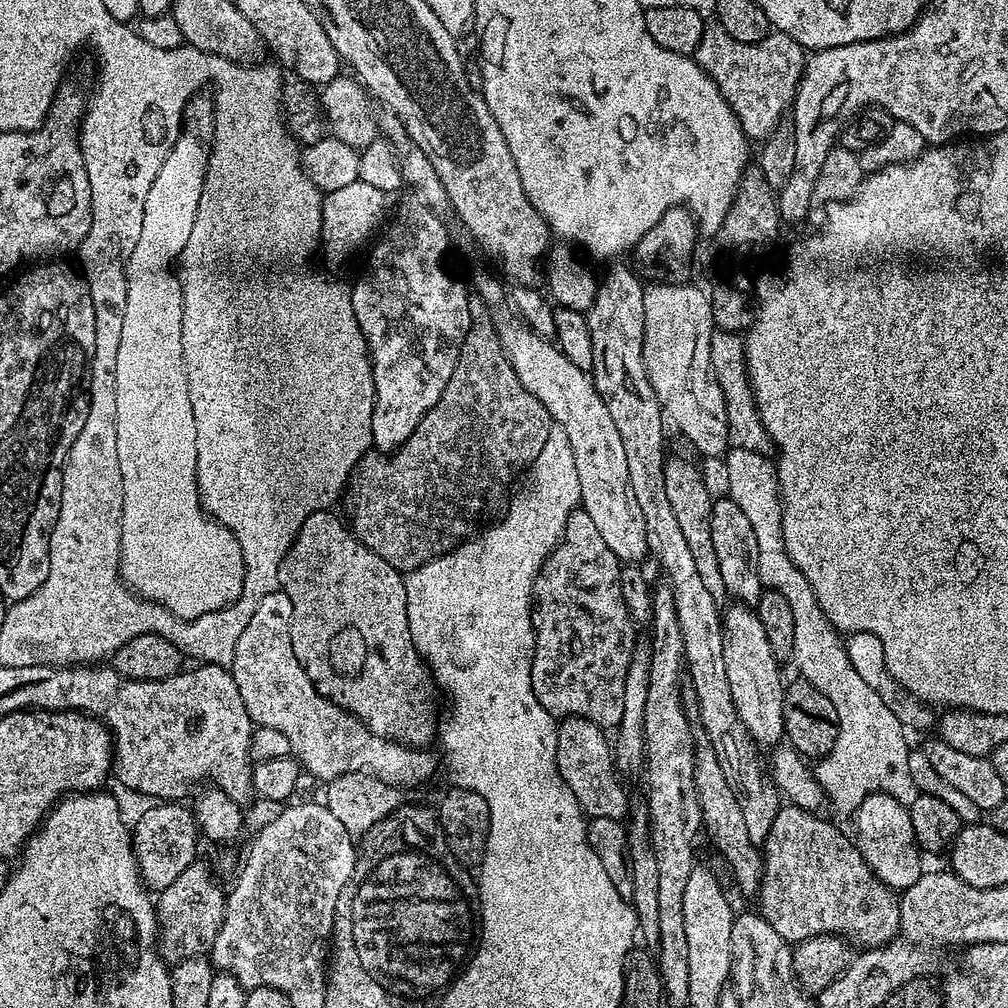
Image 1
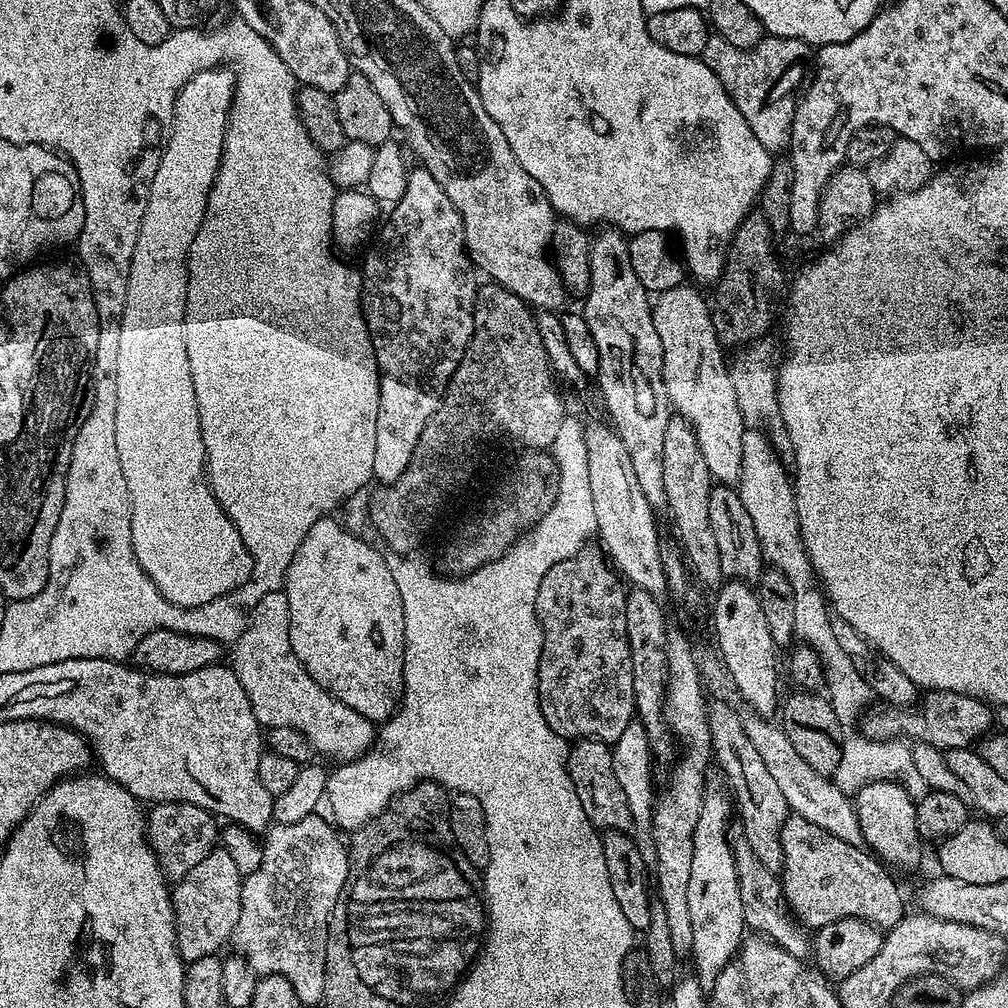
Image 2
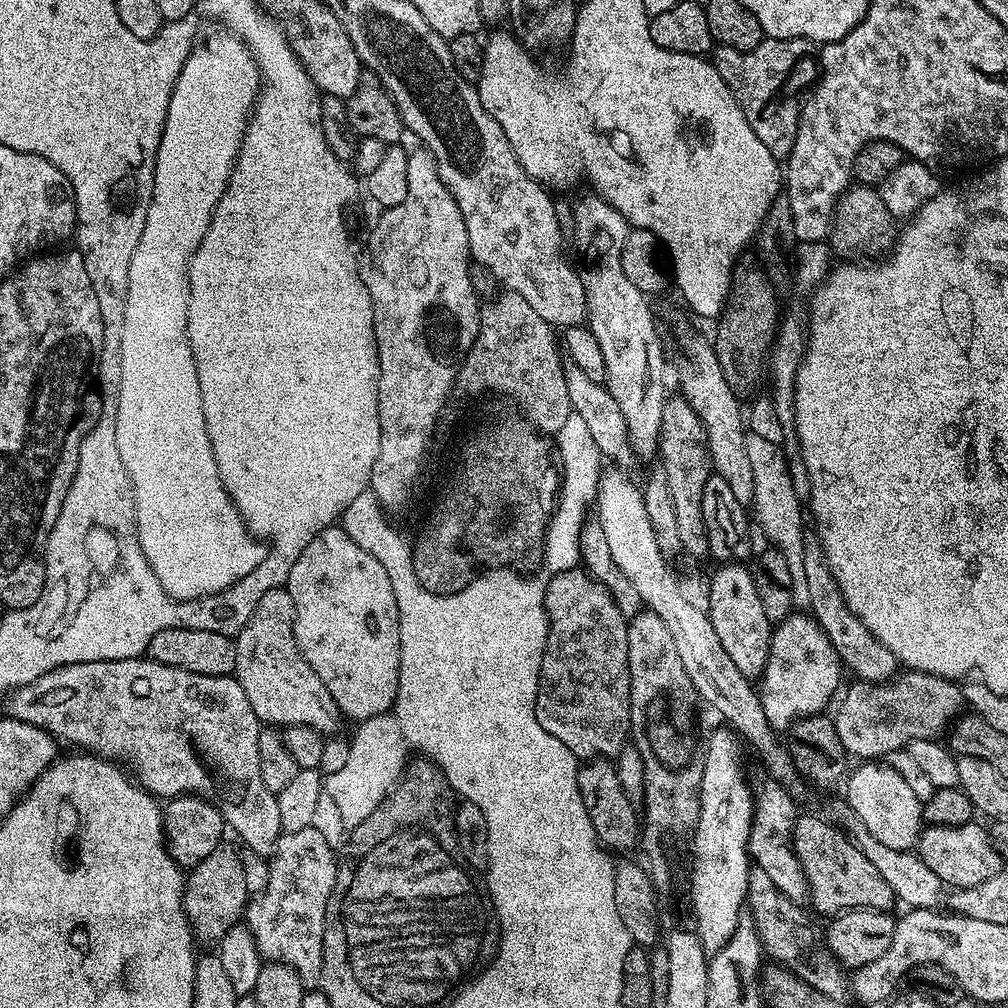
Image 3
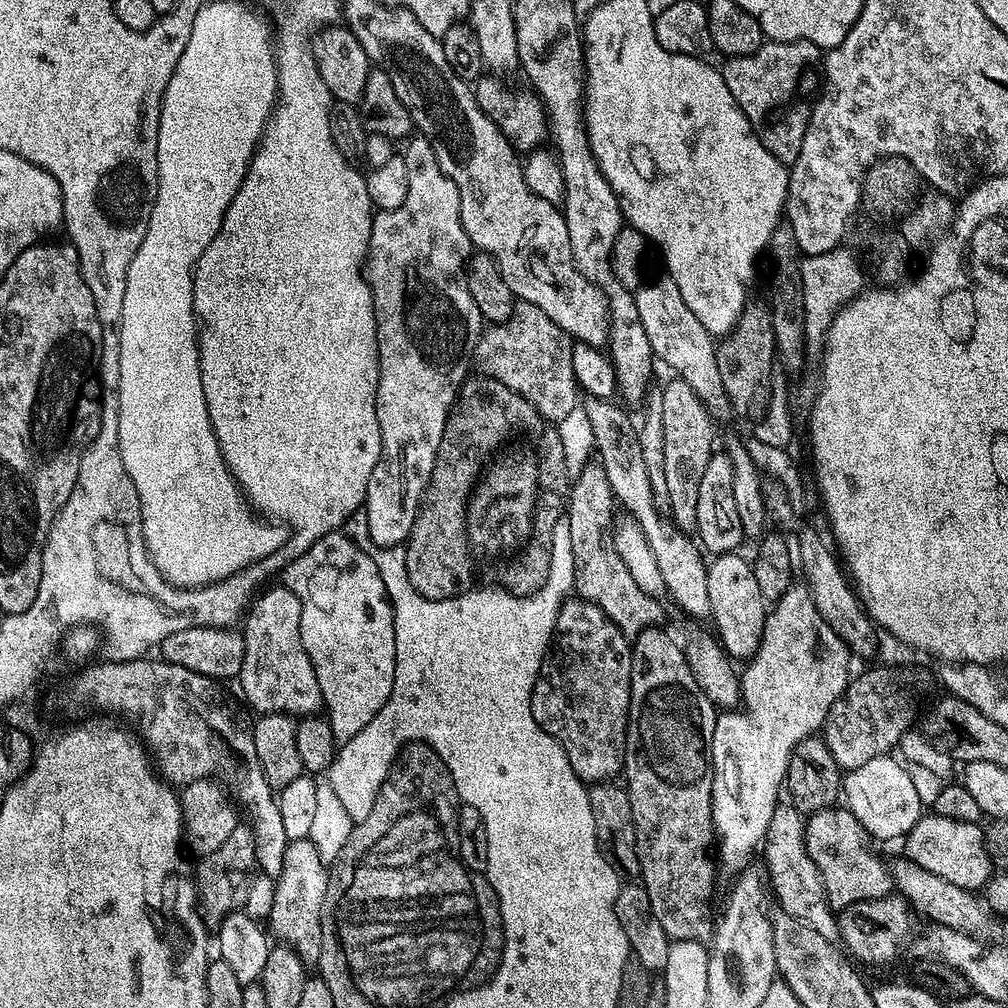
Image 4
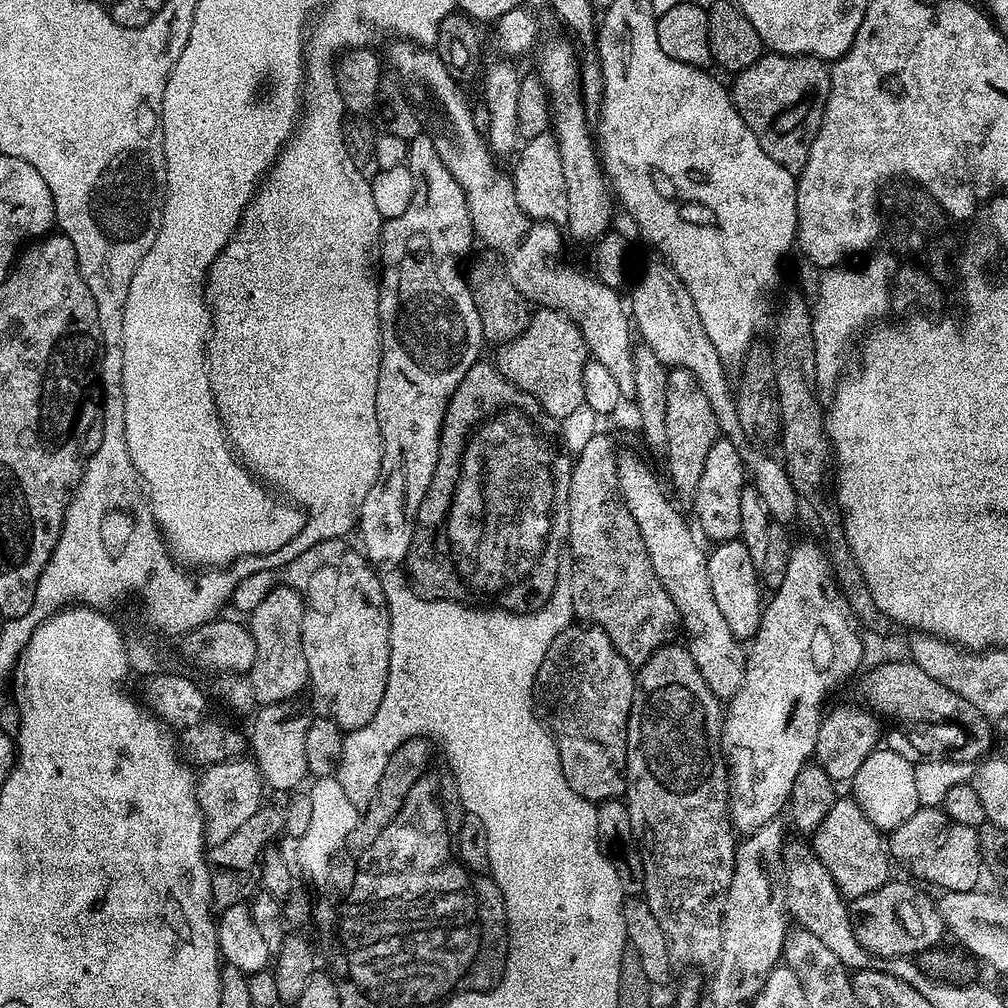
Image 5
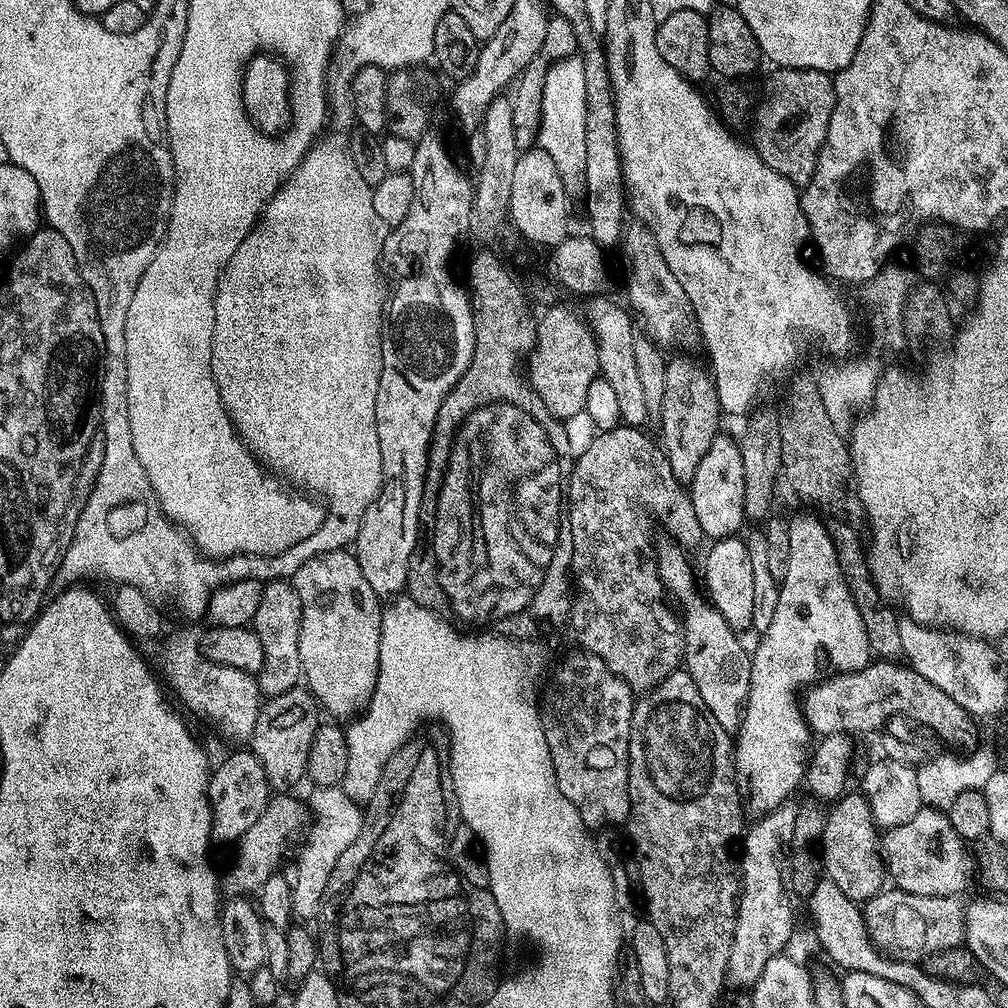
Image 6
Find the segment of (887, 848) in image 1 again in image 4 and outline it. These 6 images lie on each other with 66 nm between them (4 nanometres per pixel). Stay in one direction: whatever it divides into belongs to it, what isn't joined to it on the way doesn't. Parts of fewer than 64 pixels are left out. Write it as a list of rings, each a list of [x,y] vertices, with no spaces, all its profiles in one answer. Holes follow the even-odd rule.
[[[892,754],[870,758],[870,762],[851,769],[842,780],[842,800],[854,818],[858,818],[865,833],[876,840],[899,841],[907,836],[922,815],[918,789],[914,787],[907,767]]]

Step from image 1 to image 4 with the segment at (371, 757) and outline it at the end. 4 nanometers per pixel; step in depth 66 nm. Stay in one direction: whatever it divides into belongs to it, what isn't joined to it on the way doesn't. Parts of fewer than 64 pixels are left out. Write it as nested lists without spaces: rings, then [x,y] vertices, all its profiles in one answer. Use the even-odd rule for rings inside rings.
[[[271,588],[255,597],[247,613],[248,621],[247,616],[243,621],[246,654],[242,658],[238,685],[256,714],[282,712],[286,716],[303,718],[319,713],[324,706],[322,690],[318,690],[314,666],[300,637],[302,602],[298,602],[296,595],[288,588]]]

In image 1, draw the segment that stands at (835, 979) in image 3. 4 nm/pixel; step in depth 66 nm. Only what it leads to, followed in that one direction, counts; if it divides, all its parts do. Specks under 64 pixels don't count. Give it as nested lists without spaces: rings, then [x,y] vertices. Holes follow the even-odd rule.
[[[703,730],[697,731],[695,738],[694,790],[698,794],[703,831],[706,836],[708,832],[709,838],[716,843],[721,856],[728,862],[737,890],[744,896],[755,897],[759,893],[764,873],[764,857],[761,849],[754,842],[750,842],[750,834],[746,834],[746,822],[742,818],[741,808],[738,807],[738,798],[734,798],[734,790],[730,790],[730,782],[726,782],[722,774],[722,766],[718,763],[718,754],[714,754],[714,746],[708,744]]]

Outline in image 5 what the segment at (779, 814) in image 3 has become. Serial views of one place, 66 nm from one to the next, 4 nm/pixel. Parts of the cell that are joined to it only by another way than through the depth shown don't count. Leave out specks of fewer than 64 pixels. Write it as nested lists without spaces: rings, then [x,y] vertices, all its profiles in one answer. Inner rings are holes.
[[[789,839],[784,845],[784,874],[782,877],[784,903],[789,917],[796,919],[801,928],[810,930],[838,962],[842,962],[849,970],[866,970],[866,962],[874,962],[867,950],[854,938],[852,917],[849,905],[840,891],[836,889],[834,878],[830,878],[830,870],[822,866],[822,862],[814,854],[811,843]]]

